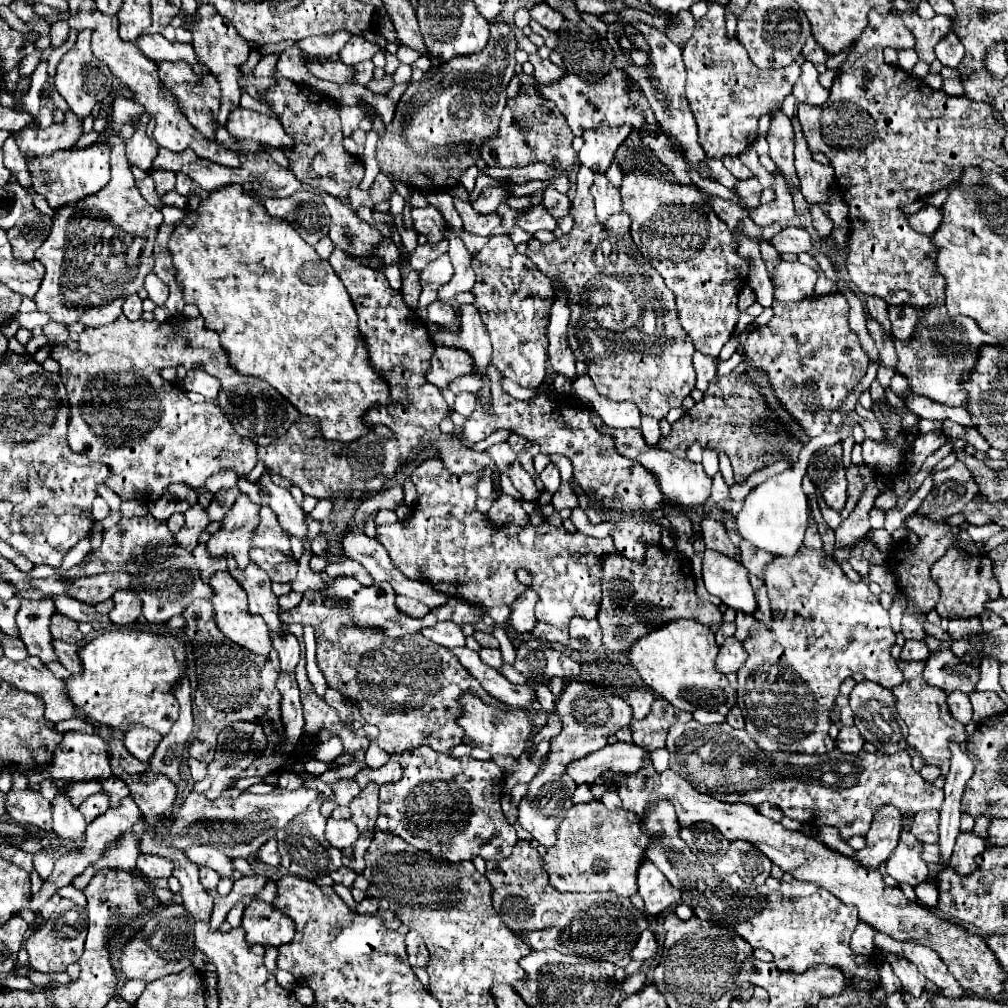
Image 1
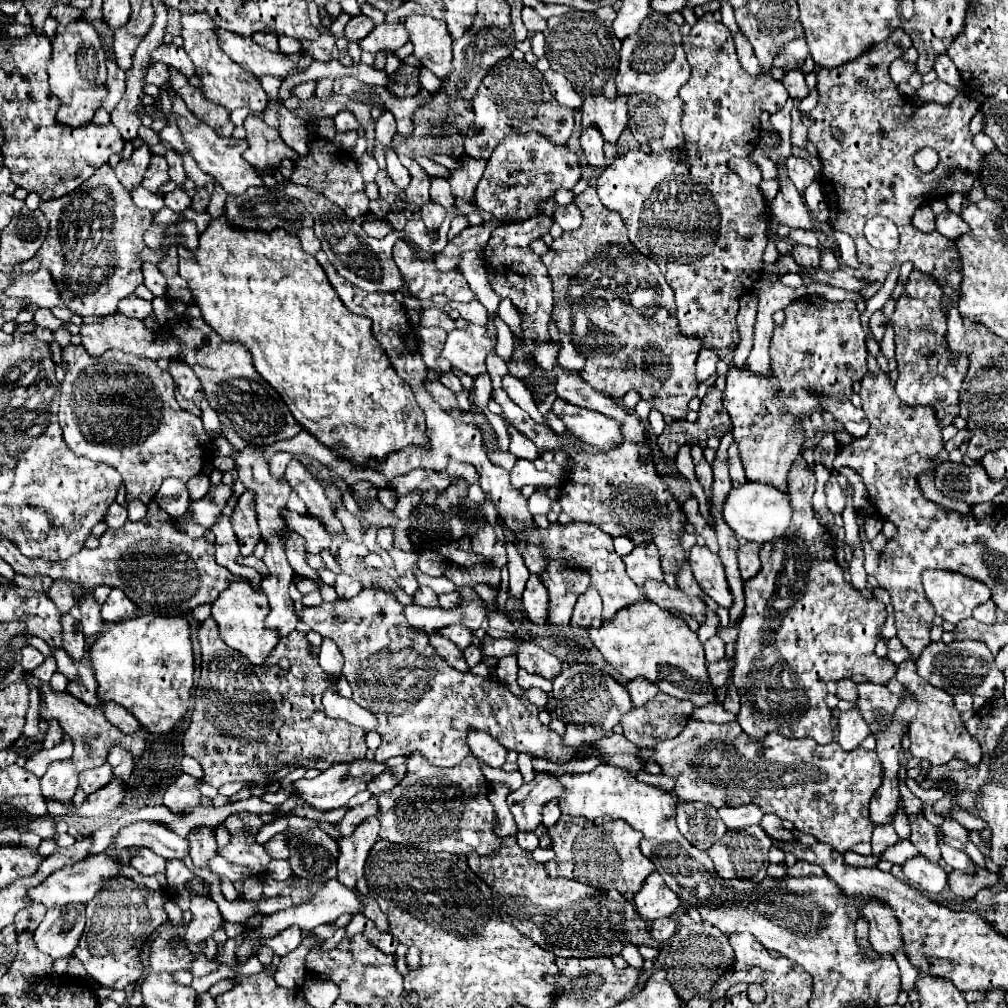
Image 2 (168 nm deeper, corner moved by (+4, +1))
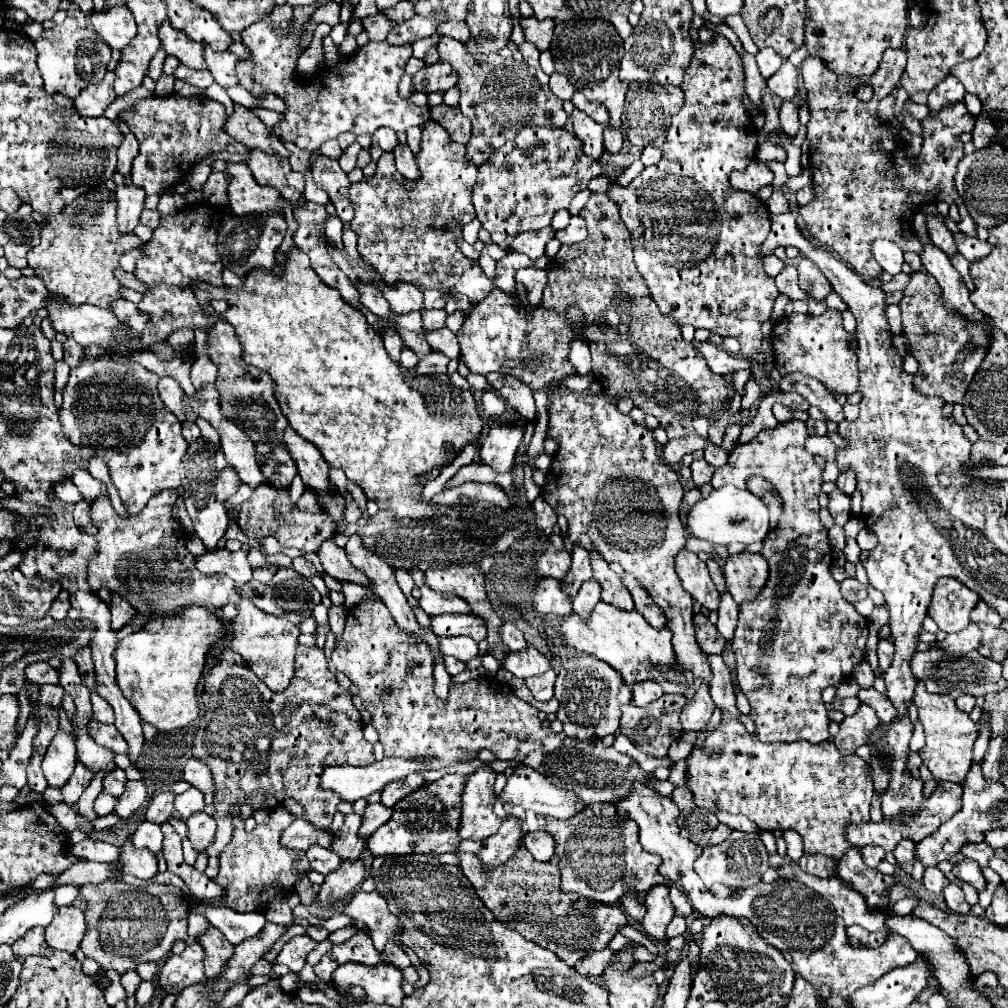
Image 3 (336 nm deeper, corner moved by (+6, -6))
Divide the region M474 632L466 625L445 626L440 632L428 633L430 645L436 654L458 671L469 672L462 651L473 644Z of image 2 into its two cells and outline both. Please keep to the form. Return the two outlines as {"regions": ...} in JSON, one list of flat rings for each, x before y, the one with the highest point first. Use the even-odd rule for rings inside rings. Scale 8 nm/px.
{"regions":[[[460,624,445,626,444,629,441,629,440,634,445,639,452,641,460,651,471,646,473,644,472,639,475,636,472,629]],[[440,632,428,633,428,640,436,654,442,660,445,660,449,666,452,666,452,668,458,671,469,672,469,666,463,660,462,651,452,641,445,639]]]}

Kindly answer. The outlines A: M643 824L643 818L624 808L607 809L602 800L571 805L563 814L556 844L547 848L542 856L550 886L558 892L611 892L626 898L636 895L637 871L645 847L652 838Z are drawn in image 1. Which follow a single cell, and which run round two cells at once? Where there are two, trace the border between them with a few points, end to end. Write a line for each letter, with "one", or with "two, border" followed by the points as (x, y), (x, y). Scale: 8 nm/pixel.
A: one

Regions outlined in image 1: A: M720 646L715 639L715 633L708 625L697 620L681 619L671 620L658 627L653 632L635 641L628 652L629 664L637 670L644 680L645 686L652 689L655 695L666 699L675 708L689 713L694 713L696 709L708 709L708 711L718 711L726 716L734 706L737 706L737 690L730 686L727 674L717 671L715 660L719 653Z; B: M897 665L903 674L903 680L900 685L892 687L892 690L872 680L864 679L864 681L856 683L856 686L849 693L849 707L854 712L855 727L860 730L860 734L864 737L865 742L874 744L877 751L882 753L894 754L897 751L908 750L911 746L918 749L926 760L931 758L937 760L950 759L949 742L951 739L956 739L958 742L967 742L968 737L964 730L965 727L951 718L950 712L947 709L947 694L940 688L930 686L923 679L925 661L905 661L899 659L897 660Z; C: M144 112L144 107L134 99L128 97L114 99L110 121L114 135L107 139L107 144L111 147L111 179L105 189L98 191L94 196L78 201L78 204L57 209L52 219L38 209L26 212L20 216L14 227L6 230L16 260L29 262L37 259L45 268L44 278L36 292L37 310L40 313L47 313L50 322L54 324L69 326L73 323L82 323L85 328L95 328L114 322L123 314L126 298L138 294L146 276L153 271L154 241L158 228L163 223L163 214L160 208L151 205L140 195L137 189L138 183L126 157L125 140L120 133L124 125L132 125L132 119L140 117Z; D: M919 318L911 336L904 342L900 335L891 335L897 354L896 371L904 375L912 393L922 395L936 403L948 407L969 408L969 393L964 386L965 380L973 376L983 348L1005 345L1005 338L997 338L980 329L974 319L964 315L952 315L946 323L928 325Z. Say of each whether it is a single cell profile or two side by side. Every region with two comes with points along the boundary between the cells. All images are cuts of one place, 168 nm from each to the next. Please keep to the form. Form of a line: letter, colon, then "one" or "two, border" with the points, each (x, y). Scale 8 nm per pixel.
A: one
B: two, border (891, 690), (894, 707), (906, 725), (905, 740), (909, 746)
C: two, border (53, 218), (51, 228), (45, 239), (34, 251), (35, 258)
D: one

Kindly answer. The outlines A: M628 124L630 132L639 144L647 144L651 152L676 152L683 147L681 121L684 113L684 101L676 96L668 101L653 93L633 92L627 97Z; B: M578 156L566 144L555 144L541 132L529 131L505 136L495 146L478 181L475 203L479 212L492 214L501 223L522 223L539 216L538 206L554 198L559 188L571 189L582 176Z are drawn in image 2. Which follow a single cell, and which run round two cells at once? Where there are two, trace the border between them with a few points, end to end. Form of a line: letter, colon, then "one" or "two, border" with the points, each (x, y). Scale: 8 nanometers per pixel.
A: one
B: one

